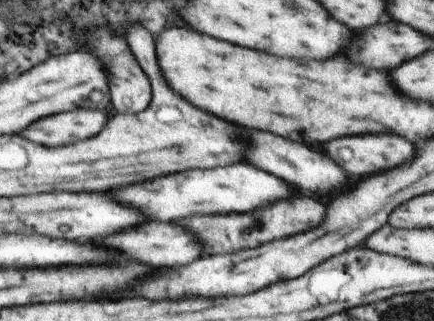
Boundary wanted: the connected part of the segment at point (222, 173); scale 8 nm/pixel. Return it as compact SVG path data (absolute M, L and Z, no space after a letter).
M236 163L230 167L218 167L218 169L192 169L192 171L184 171L184 173L176 173L176 175L166 175L166 177L158 177L152 181L144 181L144 183L136 183L136 185L126 185L120 187L116 191L110 191L108 197L112 197L118 203L124 203L132 209L138 209L142 215L146 215L148 219L158 219L158 221L174 221L174 219L182 219L184 215L206 214L212 213L224 214L228 211L252 211L256 207L264 207L264 199L266 205L274 203L282 197L288 197L288 185L270 175L264 173L248 163Z

